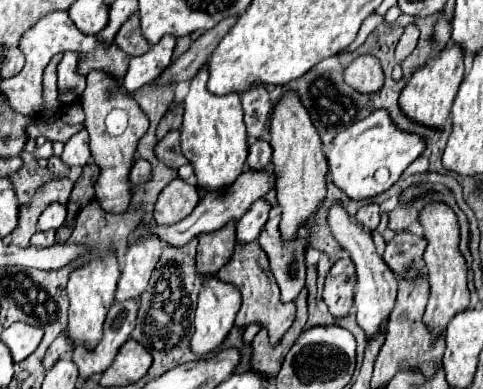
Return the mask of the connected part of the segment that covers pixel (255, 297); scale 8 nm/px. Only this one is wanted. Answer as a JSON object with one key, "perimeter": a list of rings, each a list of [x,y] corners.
{"perimeter":[[[248,243],[248,247],[236,245],[236,251],[230,263],[224,269],[220,269],[218,279],[224,283],[236,285],[242,295],[242,307],[236,315],[236,327],[246,329],[248,325],[256,323],[260,329],[268,331],[270,345],[276,347],[284,337],[284,333],[292,327],[296,307],[294,303],[280,303],[280,289],[276,287],[276,281],[272,279],[272,275],[268,275],[268,257],[264,255],[264,251],[260,251],[260,245],[258,243]]]}

